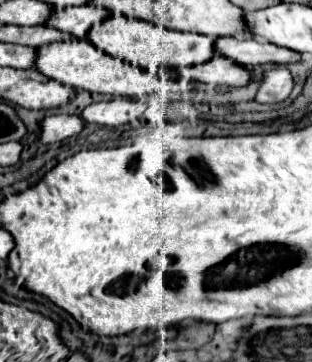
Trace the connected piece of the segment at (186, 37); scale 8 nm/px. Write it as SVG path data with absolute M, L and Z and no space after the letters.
M109 16L101 22L97 22L89 34L87 40L103 50L105 54L119 58L123 62L129 62L131 66L137 68L153 68L155 64L167 68L167 54L169 54L169 68L181 68L181 66L193 66L211 60L213 54L213 38L203 36L203 34L191 34L191 32L175 32L167 28L153 26L149 22L141 22L135 18L125 18L125 16Z

